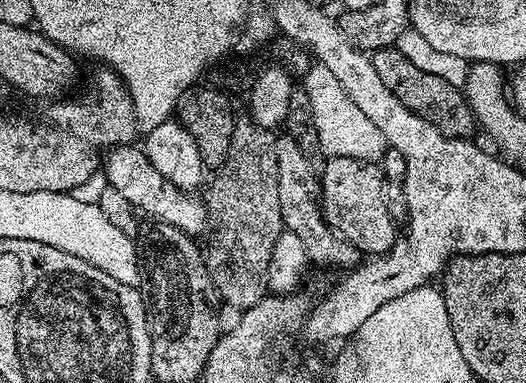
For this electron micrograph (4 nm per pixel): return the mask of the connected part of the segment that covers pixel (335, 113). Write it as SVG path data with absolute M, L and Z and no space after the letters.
M319 62L313 63L311 70L302 77L304 96L308 99L308 108L312 111L312 128L316 131L316 140L325 153L325 157L341 156L380 162L384 159L386 147L383 134L374 123L350 102L350 94L342 90L342 82L334 78L334 73L326 70Z

